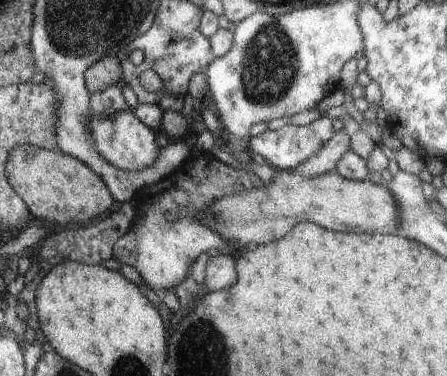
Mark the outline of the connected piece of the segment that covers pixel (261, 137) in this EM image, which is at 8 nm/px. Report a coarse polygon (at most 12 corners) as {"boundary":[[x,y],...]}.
{"boundary":[[326,114],[250,137],[248,150],[275,170],[312,156],[337,129]]}

